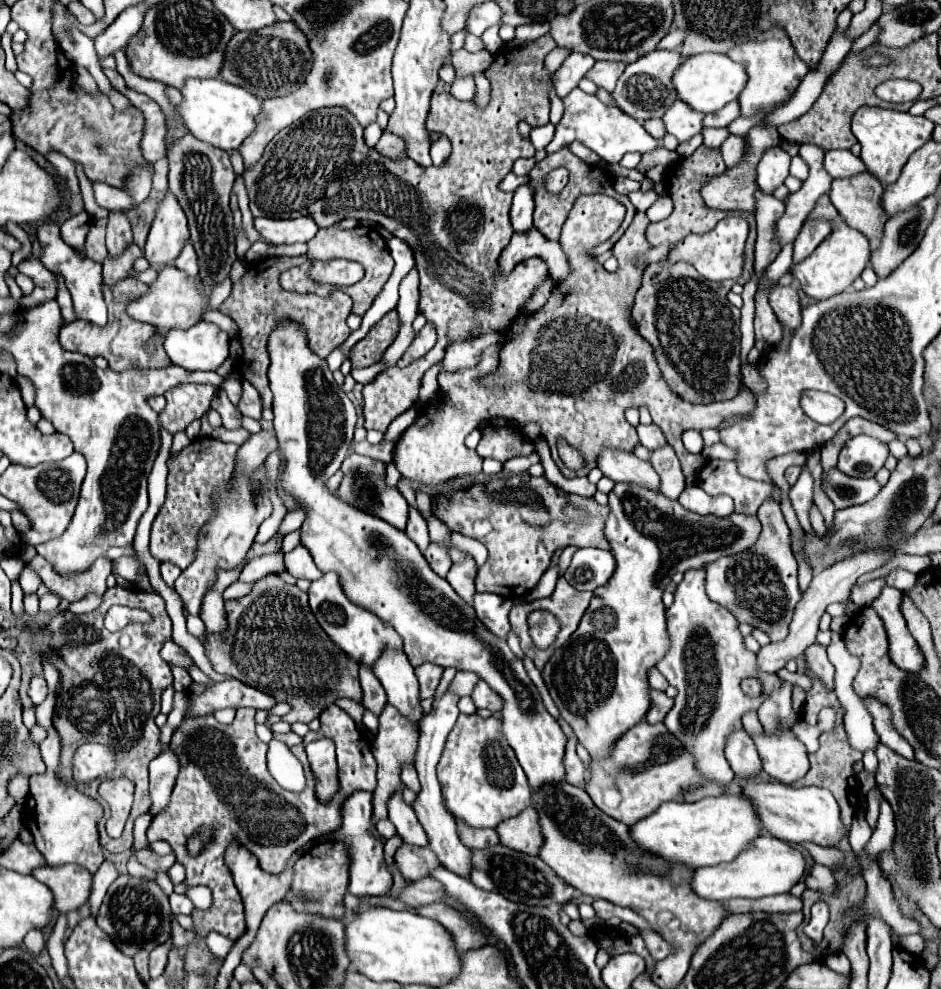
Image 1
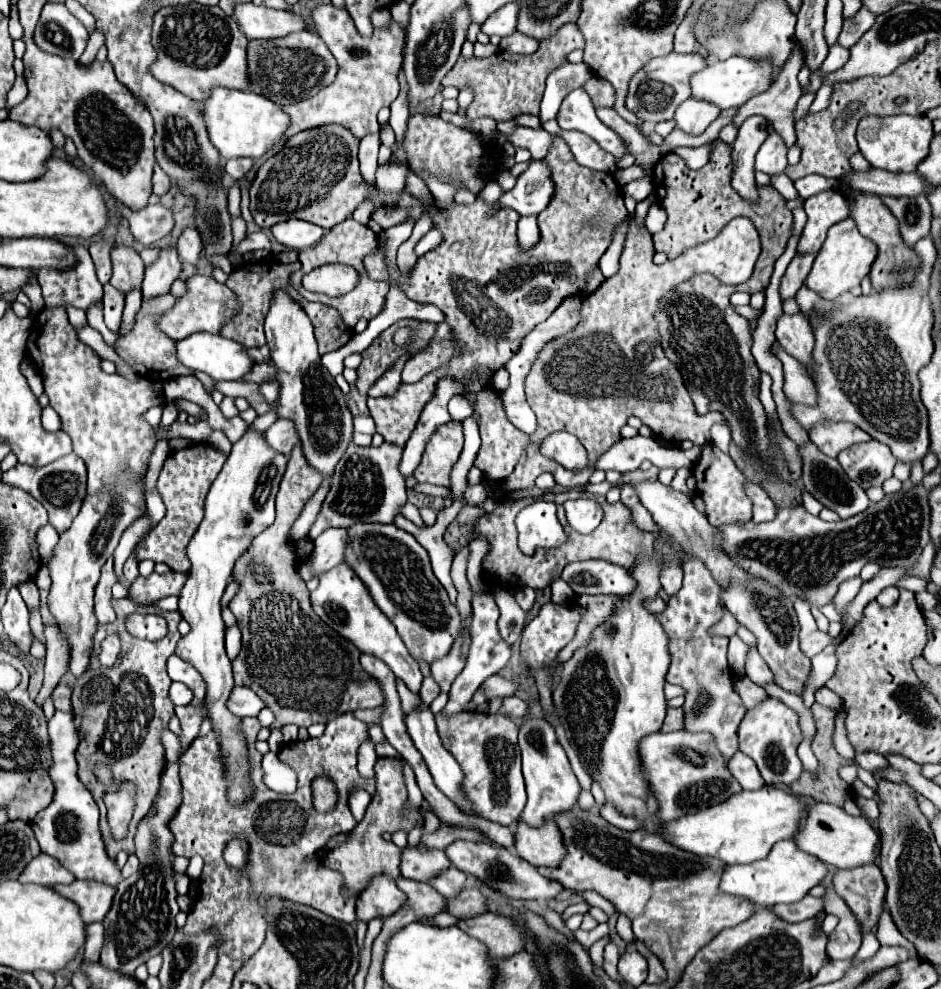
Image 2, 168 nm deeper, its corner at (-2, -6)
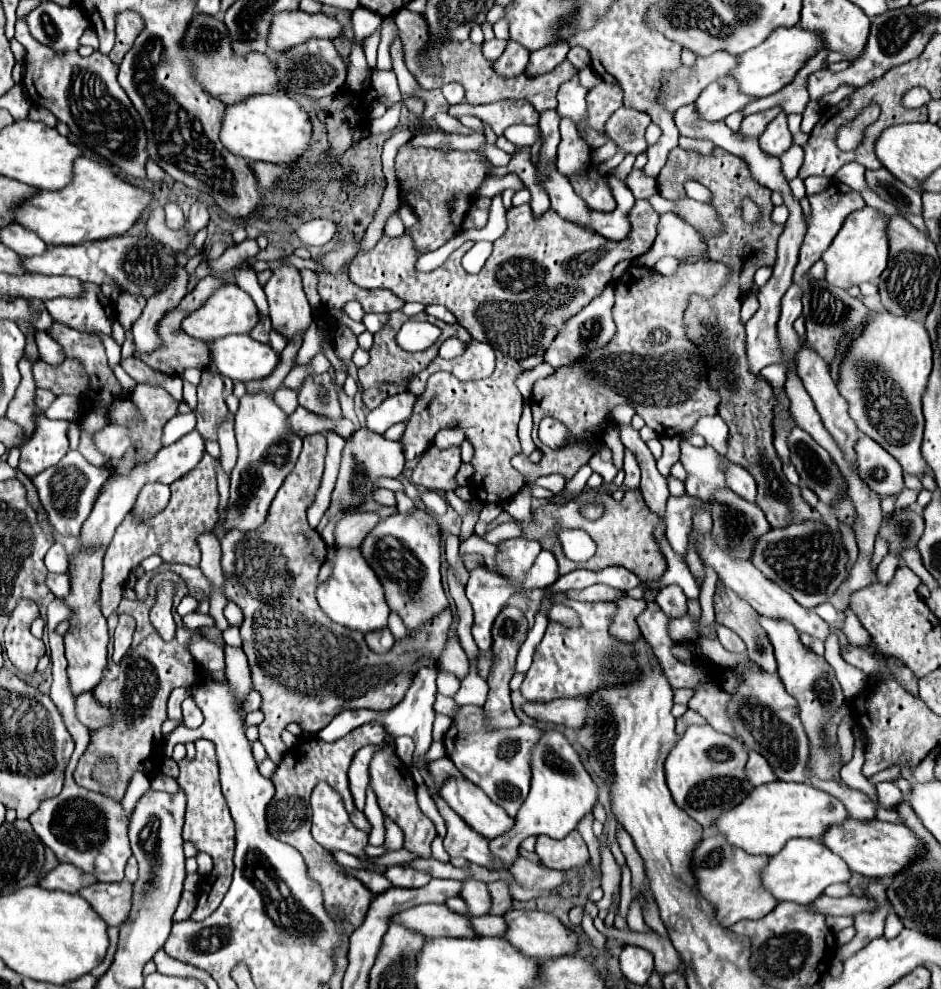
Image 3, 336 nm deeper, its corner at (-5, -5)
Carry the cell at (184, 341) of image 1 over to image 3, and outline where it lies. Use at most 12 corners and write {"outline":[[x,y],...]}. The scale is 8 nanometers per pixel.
{"outline":[[249,335],[209,343],[221,375],[265,379],[279,353]]}

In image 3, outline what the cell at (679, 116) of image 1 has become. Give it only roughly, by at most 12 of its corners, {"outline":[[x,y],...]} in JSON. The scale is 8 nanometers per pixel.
{"outline":[[733,77],[711,83],[695,101],[707,121],[721,121],[757,97]]}

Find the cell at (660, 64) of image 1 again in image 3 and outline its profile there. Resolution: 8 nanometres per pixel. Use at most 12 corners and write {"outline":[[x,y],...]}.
{"outline":[[717,51],[693,67],[665,75],[661,97],[669,111],[693,103],[725,77],[737,55]]}

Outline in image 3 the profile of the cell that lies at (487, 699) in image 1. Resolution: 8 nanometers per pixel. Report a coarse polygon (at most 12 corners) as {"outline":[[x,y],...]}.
{"outline":[[587,699],[525,703],[537,721],[585,725]]}

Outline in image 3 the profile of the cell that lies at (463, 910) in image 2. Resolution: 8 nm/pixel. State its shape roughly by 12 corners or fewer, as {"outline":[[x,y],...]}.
{"outline":[[489,883],[493,897],[491,915],[503,915],[511,909],[509,883]]}

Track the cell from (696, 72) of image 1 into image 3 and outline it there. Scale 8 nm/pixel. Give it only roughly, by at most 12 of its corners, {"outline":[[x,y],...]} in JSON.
{"outline":[[777,27],[729,75],[757,97],[777,93],[823,49],[819,31]]}

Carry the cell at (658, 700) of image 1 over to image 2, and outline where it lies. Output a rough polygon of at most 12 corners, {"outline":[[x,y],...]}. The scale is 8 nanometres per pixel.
{"outline":[[668,708],[662,732],[682,728],[682,708]]}

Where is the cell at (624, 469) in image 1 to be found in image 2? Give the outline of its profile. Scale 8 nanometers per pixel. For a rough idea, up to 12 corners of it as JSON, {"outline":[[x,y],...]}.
{"outline":[[660,480],[630,482],[644,508],[706,564],[714,580],[750,578],[714,546],[714,526],[688,494]]}

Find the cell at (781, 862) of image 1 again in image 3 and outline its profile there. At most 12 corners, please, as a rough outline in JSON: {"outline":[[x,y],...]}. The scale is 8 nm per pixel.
{"outline":[[791,839],[763,869],[779,901],[809,905],[847,883],[847,863],[821,841]]}

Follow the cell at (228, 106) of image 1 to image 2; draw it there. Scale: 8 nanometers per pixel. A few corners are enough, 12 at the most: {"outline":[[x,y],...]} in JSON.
{"outline":[[212,88],[202,114],[226,160],[260,158],[288,128],[272,100]]}

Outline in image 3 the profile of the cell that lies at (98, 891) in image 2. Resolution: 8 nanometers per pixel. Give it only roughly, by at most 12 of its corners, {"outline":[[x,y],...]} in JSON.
{"outline":[[95,883],[79,895],[109,925],[129,917],[133,883]]}

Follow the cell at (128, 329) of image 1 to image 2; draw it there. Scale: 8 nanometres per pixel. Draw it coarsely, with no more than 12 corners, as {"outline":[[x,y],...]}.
{"outline":[[176,298],[144,300],[132,330],[118,334],[116,354],[142,378],[186,376],[176,342],[156,318]]}

